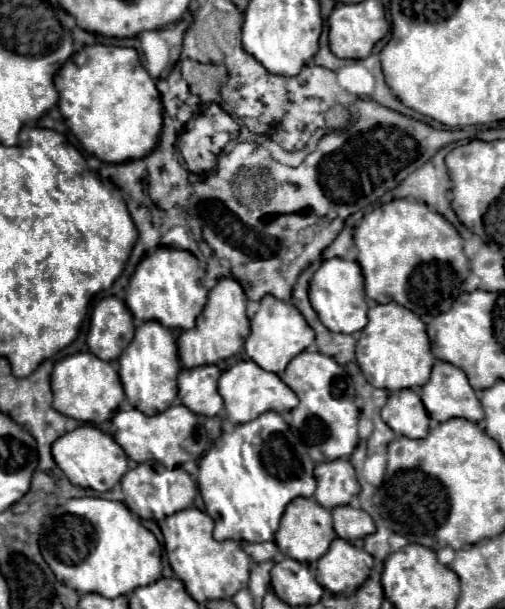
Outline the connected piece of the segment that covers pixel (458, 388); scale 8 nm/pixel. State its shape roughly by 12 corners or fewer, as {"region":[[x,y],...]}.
{"region":[[437,360],[421,400],[431,418],[483,410],[465,372]]}

